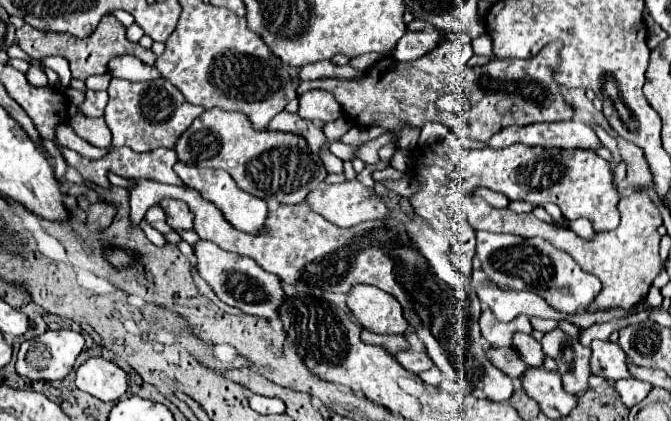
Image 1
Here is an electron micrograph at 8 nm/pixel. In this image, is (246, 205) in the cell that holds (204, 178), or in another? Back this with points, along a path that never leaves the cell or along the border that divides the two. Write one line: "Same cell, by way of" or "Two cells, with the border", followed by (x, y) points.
Same cell, by way of (222, 193)

